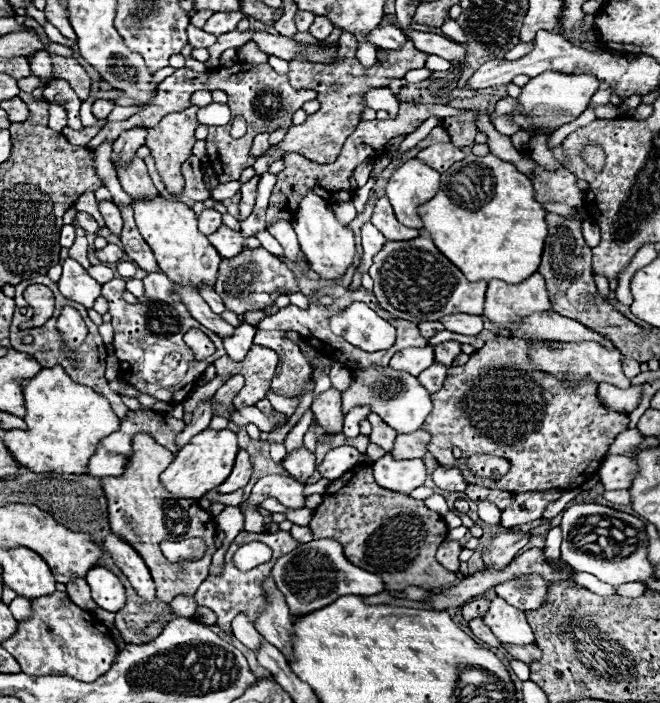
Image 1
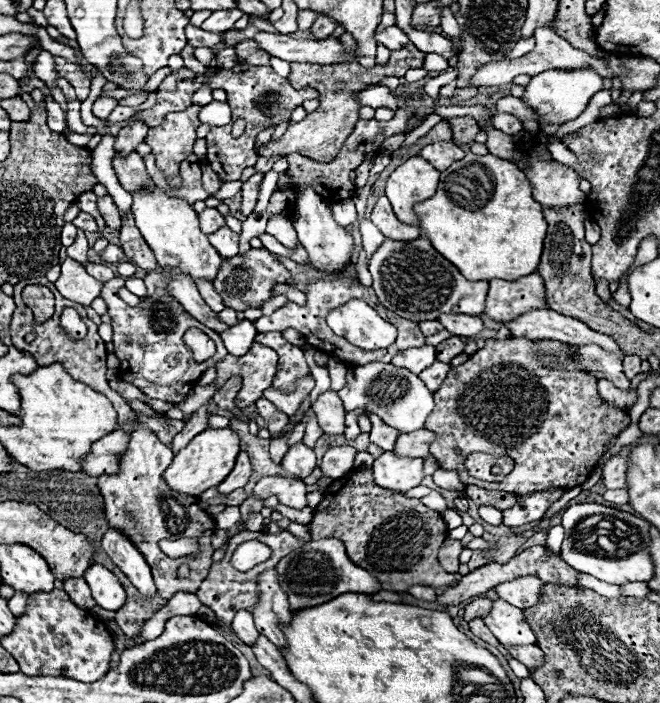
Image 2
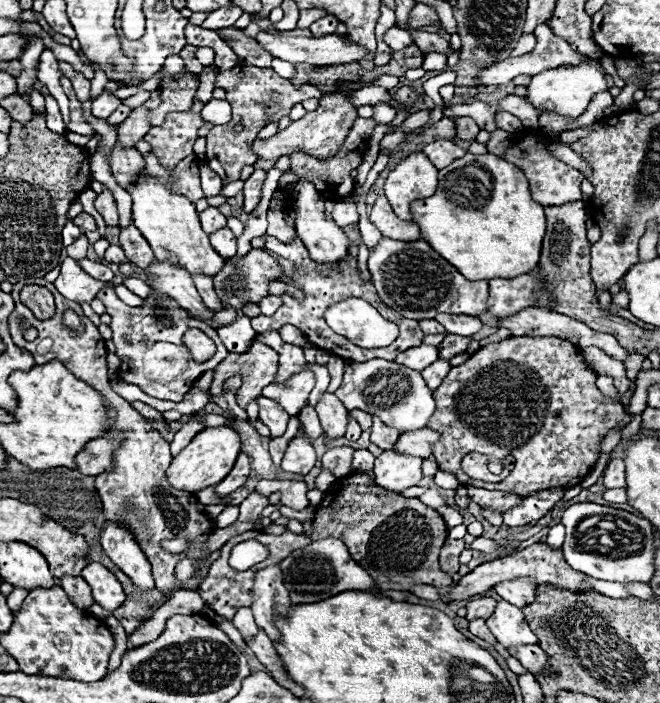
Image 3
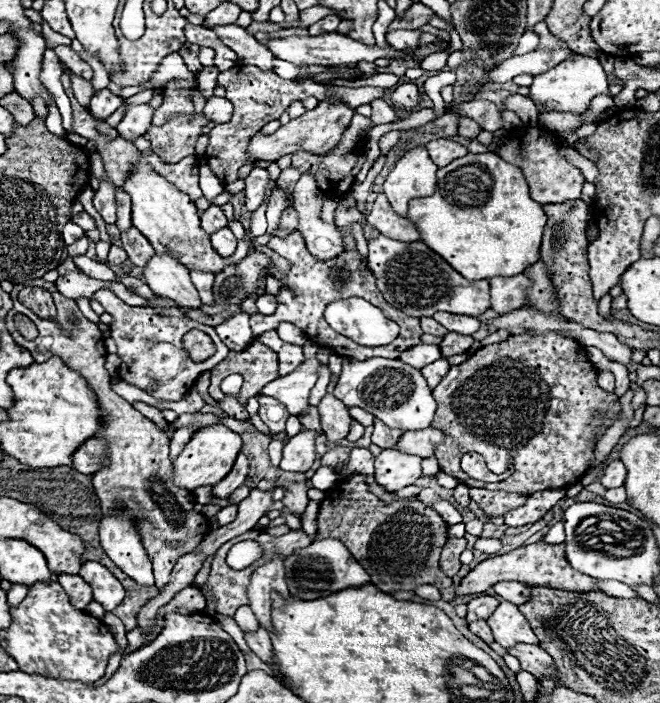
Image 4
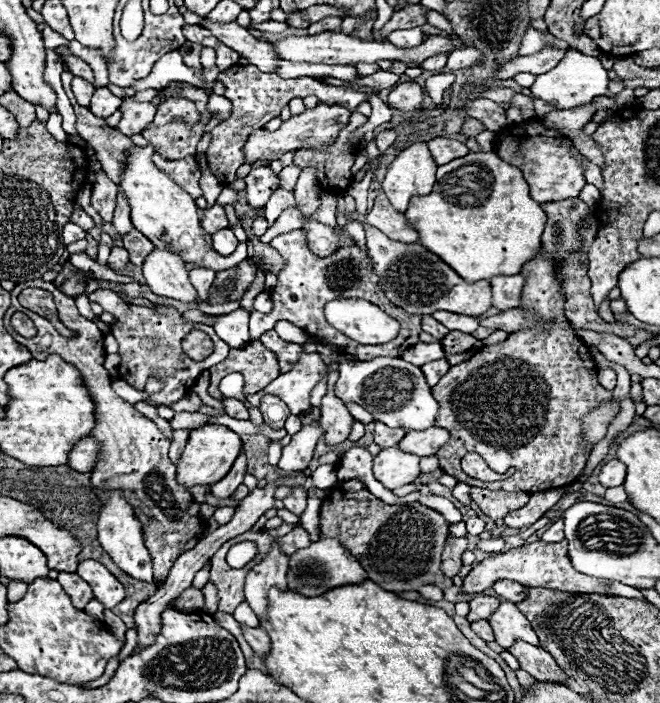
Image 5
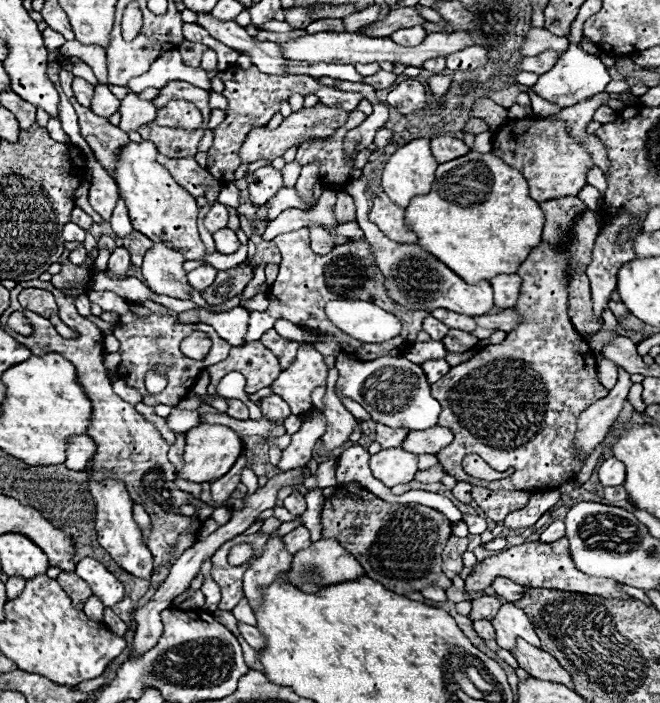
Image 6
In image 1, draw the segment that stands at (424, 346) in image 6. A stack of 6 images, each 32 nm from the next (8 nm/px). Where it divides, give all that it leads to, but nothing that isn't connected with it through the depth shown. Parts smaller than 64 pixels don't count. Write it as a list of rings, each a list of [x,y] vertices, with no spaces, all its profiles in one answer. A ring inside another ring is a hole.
[[[426,346],[426,348],[406,348],[402,352],[396,352],[388,366],[418,376],[430,364],[434,364],[434,352],[432,346]]]

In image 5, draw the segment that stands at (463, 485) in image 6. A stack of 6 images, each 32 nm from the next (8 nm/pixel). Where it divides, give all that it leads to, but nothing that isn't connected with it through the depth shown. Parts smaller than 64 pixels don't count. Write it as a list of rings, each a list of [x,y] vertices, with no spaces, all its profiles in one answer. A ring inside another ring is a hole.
[[[458,482],[456,486],[454,486],[454,498],[460,502],[460,504],[464,504],[464,506],[468,506],[470,504],[470,486],[468,484],[464,484],[464,482]]]

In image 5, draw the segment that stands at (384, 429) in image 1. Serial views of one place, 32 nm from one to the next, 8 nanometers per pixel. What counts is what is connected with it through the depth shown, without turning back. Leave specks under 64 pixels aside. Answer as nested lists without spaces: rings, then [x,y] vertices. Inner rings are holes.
[[[374,422],[374,424],[376,424],[376,428],[374,428],[374,444],[378,444],[380,448],[396,446],[406,434],[406,430],[402,430],[402,428],[388,428],[382,422]]]

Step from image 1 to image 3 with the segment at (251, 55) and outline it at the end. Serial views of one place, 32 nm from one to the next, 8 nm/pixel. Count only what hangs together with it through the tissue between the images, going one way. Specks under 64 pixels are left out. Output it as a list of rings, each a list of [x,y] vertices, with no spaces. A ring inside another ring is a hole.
[[[224,28],[218,30],[218,34],[228,40],[228,46],[238,54],[240,60],[246,60],[248,66],[258,66],[258,68],[270,68],[272,56],[270,52],[266,52],[254,38],[248,38],[242,34],[242,30],[238,28]]]

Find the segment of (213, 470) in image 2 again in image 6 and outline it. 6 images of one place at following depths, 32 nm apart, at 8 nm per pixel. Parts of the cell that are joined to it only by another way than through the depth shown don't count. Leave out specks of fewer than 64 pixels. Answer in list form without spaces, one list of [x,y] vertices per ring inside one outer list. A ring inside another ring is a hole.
[[[200,424],[192,430],[188,430],[186,434],[186,450],[184,450],[184,464],[178,470],[178,478],[186,480],[186,482],[214,482],[218,478],[222,478],[236,462],[236,458],[242,454],[242,440],[240,436],[230,430],[228,426],[220,426],[220,424]]]

